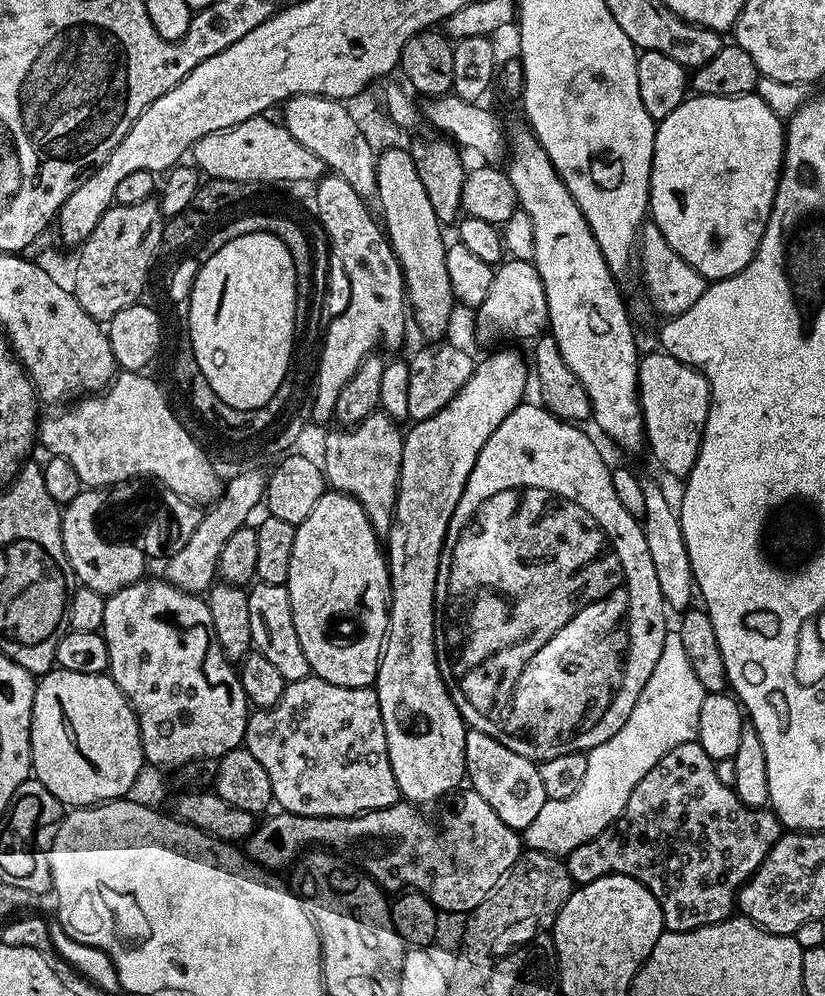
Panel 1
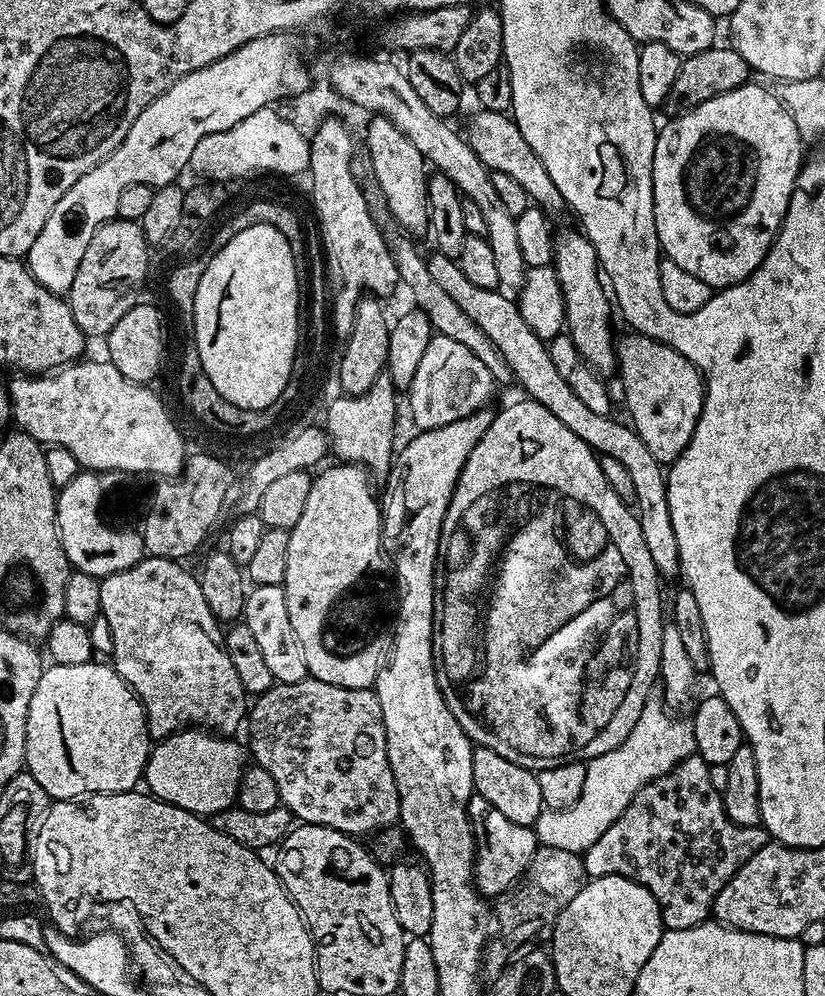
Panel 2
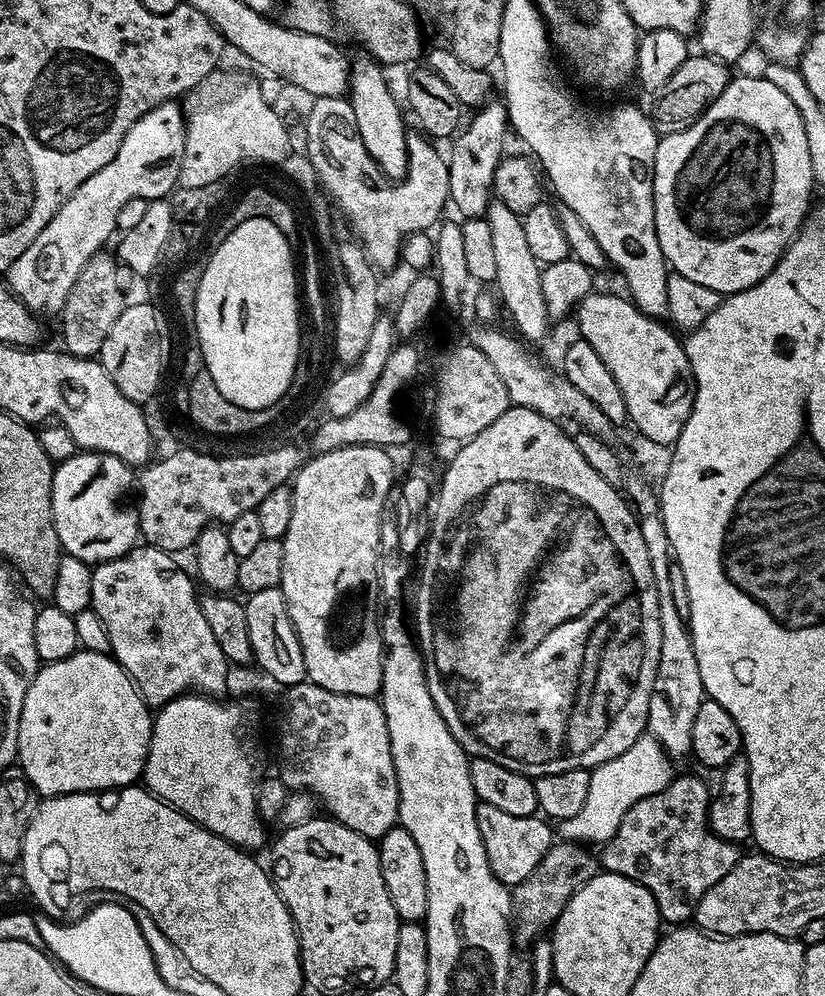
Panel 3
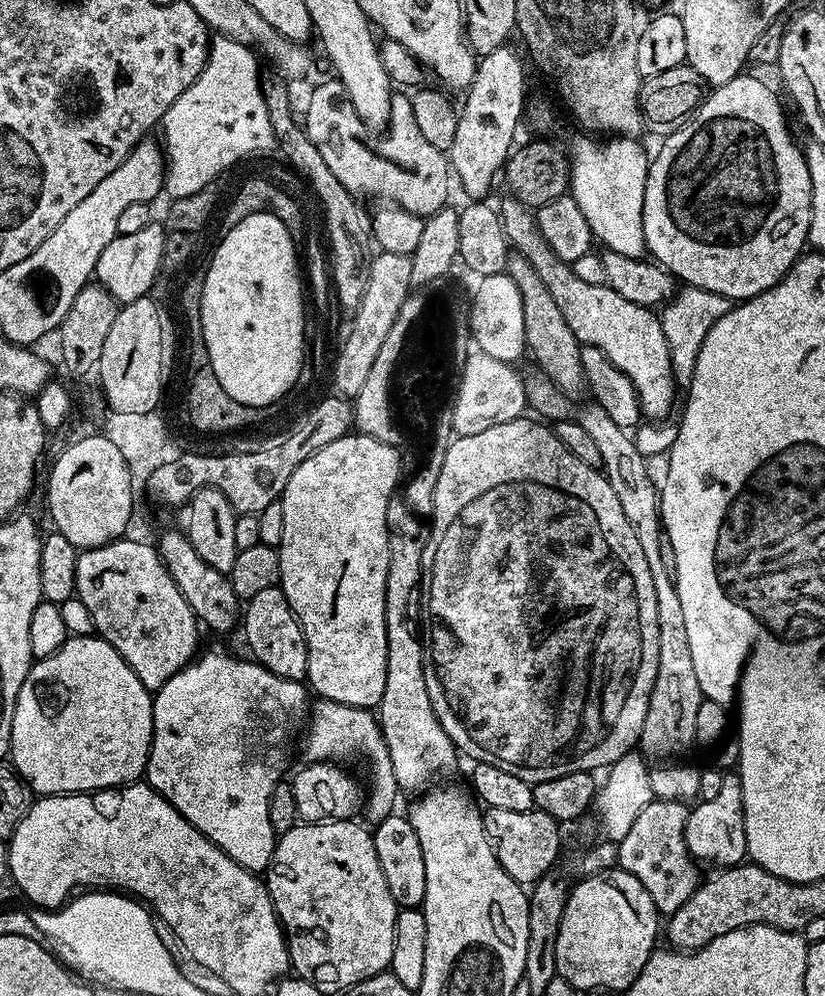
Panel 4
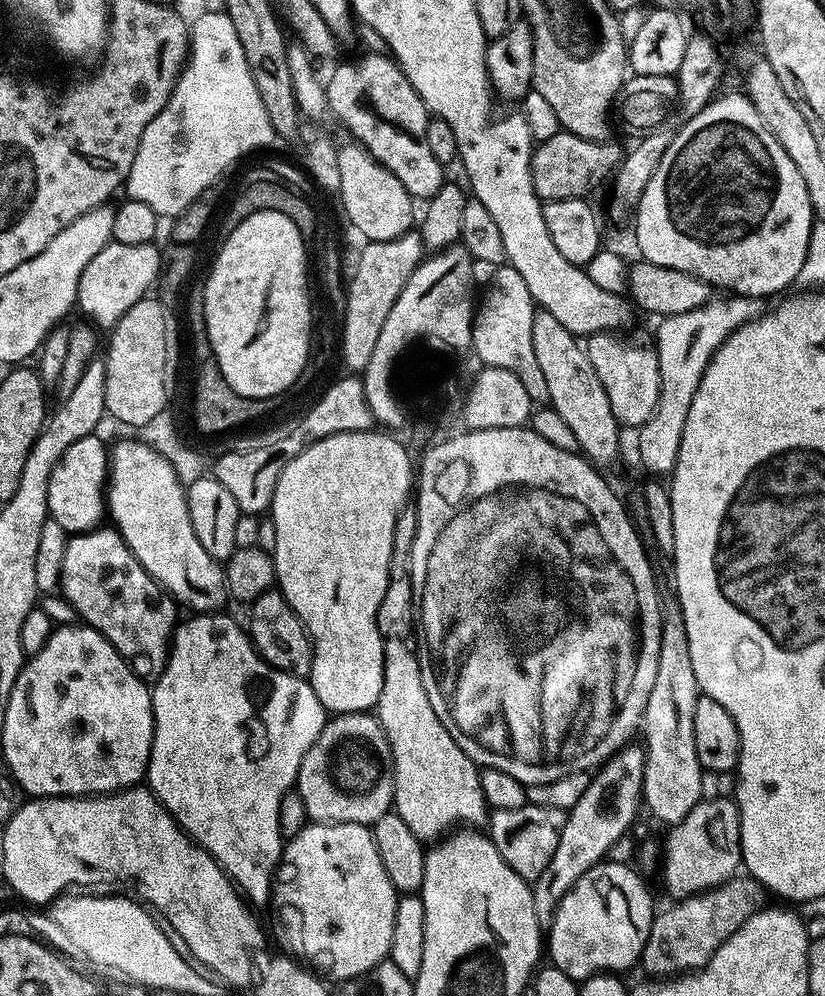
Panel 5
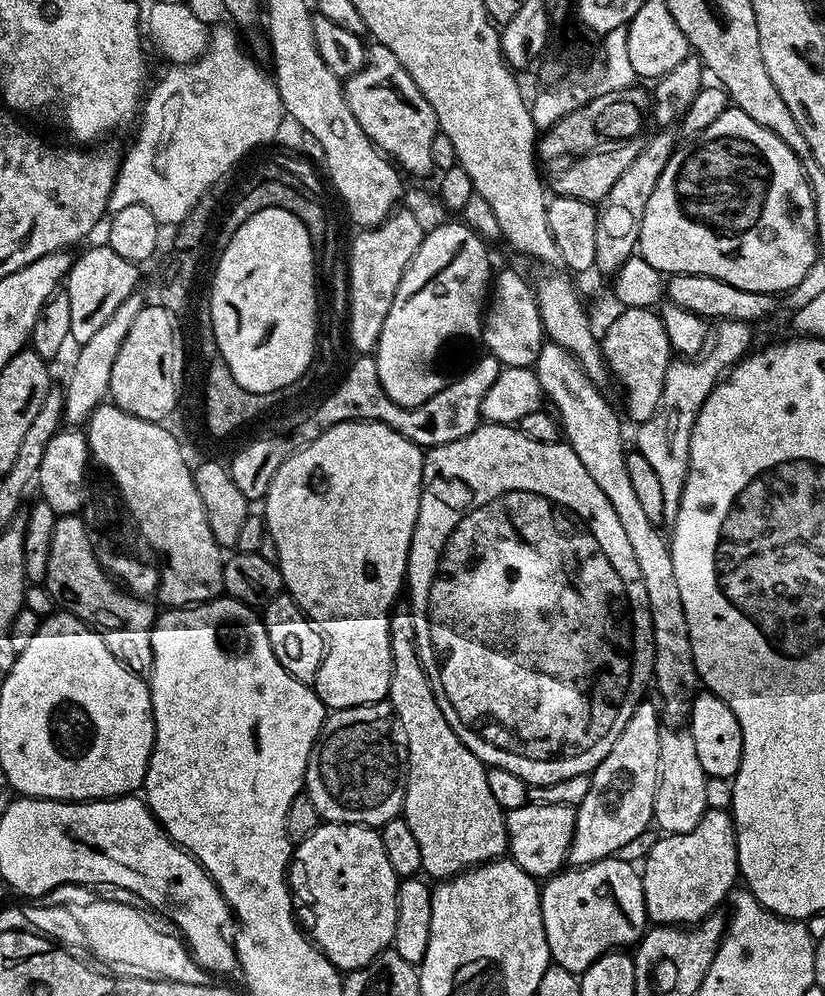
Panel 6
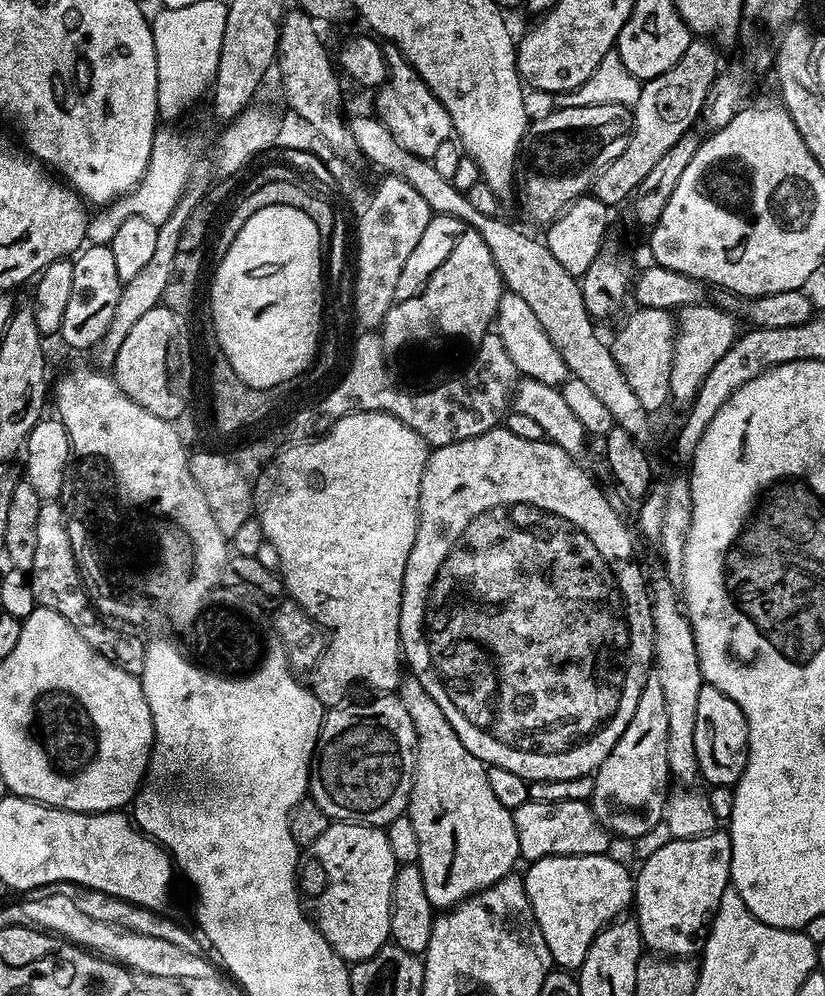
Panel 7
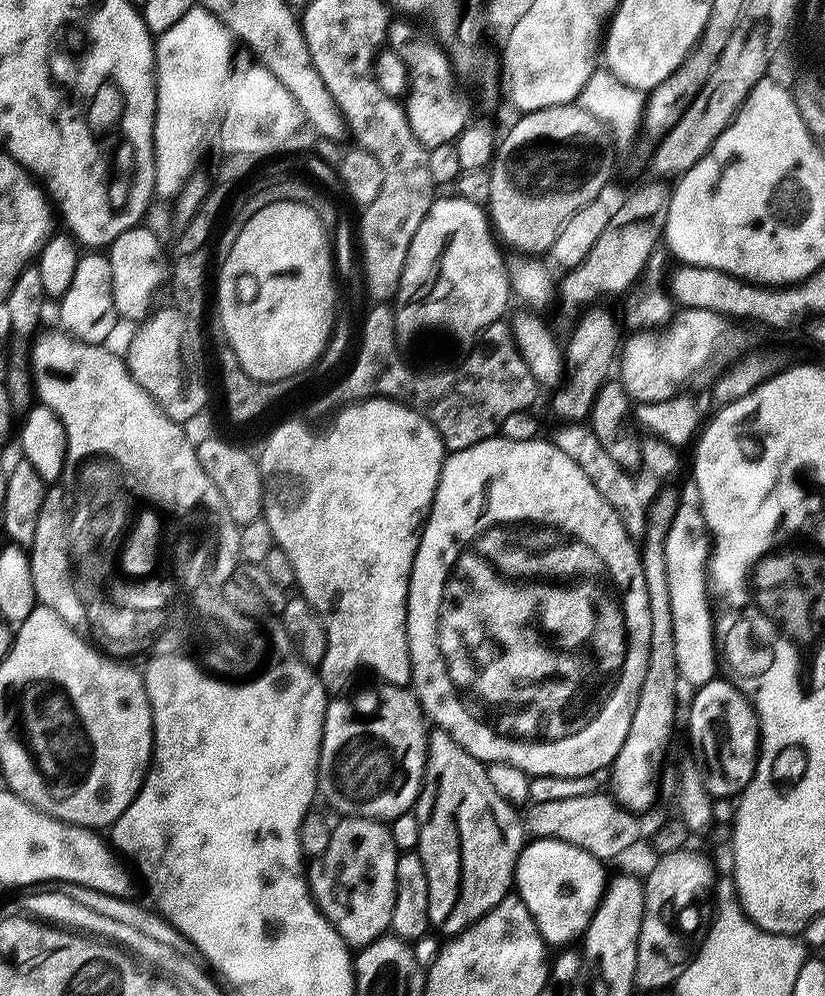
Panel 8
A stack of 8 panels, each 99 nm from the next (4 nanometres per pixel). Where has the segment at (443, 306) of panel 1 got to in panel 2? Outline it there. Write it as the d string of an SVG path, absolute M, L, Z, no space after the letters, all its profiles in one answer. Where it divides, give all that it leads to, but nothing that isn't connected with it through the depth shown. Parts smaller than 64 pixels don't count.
M373 115L368 124L368 160L372 163L371 174L385 196L388 210L401 229L409 233L423 233L428 227L428 178L424 172L426 162L418 154L414 142L384 116Z

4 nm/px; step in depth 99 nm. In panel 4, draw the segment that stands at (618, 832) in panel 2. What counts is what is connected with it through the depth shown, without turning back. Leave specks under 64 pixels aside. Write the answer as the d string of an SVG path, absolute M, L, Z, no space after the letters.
M654 798L634 818L634 826L616 845L616 863L621 870L634 874L650 894L657 913L661 917L673 916L678 906L683 906L686 898L702 883L702 875L697 861L692 859L688 839L684 836L690 808L683 800Z

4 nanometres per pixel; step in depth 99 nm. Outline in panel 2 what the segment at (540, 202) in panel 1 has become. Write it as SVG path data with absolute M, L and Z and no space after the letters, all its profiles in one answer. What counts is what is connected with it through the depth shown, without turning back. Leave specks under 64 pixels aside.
M557 231L552 245L552 264L558 274L558 282L562 286L562 294L564 295L566 334L574 342L574 346L578 346L578 354L582 354L584 361L593 370L601 374L608 374L611 368L613 371L617 367L617 341L615 339L612 340L612 312L614 316L614 304L610 299L609 289L602 279L600 259L596 256L594 246L588 241L587 236L581 234L579 231L576 232Z

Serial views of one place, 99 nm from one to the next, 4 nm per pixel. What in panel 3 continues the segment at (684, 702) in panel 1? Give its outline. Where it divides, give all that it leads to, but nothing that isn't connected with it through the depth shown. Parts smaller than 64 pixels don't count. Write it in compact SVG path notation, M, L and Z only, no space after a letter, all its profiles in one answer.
M650 734L642 735L630 750L618 754L618 758L604 760L591 769L590 790L582 810L574 814L574 818L559 821L558 836L561 841L585 846L603 846L618 830L626 810L634 806L634 802L642 802L642 798L650 798L650 794L658 794L658 790L666 790L674 778L672 772L673 757L665 752L664 747Z

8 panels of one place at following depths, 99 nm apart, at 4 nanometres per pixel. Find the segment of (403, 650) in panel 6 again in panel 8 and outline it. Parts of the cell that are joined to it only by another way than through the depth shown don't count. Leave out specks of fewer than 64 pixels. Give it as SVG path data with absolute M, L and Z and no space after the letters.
M433 727L428 734L428 753L426 754L426 762L424 763L424 781L420 783L420 797L416 799L414 811L418 822L420 823L420 847L418 849L422 858L422 866L426 866L426 883L430 886L430 910L428 911L428 923L433 929L436 928L440 932L445 932L445 937L451 938L457 932L464 931L474 921L481 920L482 917L498 904L502 902L504 896L509 895L510 889L514 884L516 874L516 863L520 857L520 851L526 843L526 828L522 823L520 816L515 807L507 804L503 798L494 790L494 785L490 783L488 770L483 760L474 758L474 754L470 754L458 742L454 742L454 738L450 733L443 732L438 727Z

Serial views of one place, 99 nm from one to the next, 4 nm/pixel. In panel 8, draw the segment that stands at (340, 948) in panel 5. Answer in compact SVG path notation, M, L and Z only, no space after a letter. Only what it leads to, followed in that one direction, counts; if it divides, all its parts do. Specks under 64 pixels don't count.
M350 816L339 821L330 834L330 846L319 857L320 876L311 877L310 891L317 908L334 926L334 930L353 949L372 944L391 929L396 897L396 857L392 829L387 823Z

